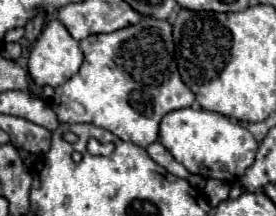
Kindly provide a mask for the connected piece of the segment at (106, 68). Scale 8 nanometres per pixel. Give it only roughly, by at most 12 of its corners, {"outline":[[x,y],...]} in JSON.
{"outline":[[172,25],[82,39],[84,63],[50,105],[148,147],[194,103]]}

